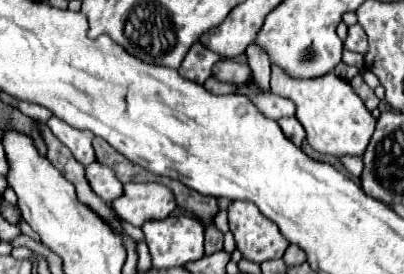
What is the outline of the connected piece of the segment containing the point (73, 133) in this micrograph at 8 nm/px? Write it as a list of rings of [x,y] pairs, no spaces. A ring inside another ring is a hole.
[[[55,116],[47,122],[47,126],[59,138],[59,142],[65,144],[71,150],[71,154],[75,156],[75,160],[79,164],[87,166],[87,164],[91,164],[95,160],[95,152],[93,152],[93,146],[91,146],[91,140],[93,140],[91,132],[75,130],[75,128],[67,126],[63,120],[59,120]]]

